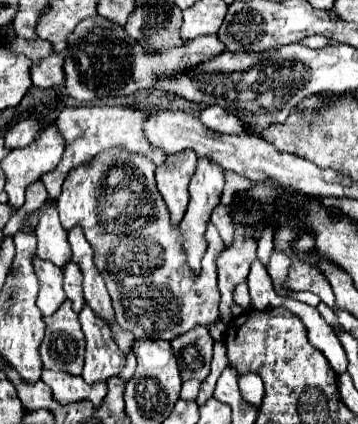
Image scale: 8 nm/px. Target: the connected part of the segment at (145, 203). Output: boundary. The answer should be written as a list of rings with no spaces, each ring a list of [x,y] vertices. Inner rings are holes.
[[[110,149],[100,153],[92,165],[82,165],[74,169],[58,197],[58,213],[66,231],[74,227],[82,227],[88,243],[94,249],[94,263],[108,287],[108,293],[114,303],[116,321],[124,331],[136,335],[136,339],[174,339],[180,333],[190,331],[196,325],[212,325],[218,321],[218,303],[220,289],[216,279],[216,257],[224,251],[224,243],[214,225],[208,229],[208,249],[202,259],[202,273],[194,275],[186,263],[186,255],[182,251],[182,235],[176,227],[172,227],[168,219],[168,209],[156,189],[154,181],[156,165],[142,157],[126,153],[124,149]]]

